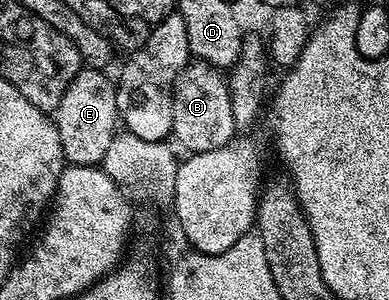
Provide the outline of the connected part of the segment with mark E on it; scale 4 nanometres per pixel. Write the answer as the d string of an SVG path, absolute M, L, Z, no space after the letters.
M99 69L79 70L53 112L55 128L61 137L63 157L70 166L98 168L120 126L116 84L112 76L110 79L103 74L107 73Z

